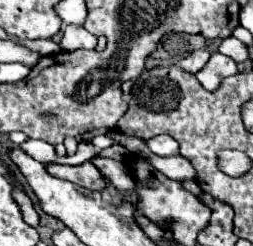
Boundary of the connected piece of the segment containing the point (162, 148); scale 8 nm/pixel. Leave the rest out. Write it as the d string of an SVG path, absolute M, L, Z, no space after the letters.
M155 136L155 138L145 140L145 144L157 156L177 156L179 154L179 144L171 136Z

